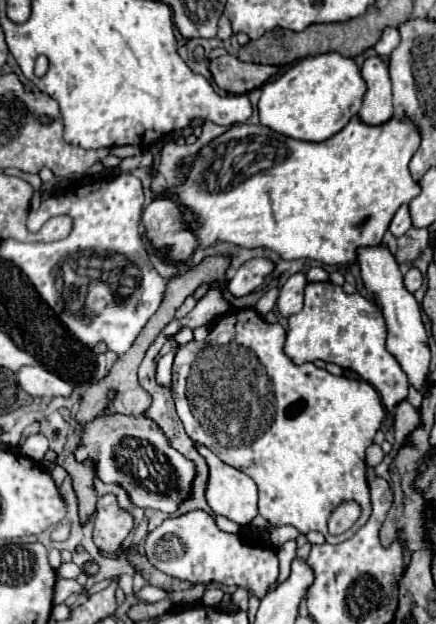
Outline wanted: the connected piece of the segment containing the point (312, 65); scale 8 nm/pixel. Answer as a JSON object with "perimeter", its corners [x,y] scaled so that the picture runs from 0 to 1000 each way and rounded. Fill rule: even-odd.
{"perimeter":[[[780,85],[702,91],[661,107],[642,123],[601,136],[601,155],[592,162],[596,197],[670,223],[743,226],[826,178],[835,152],[839,130],[807,91],[784,91]]]}

